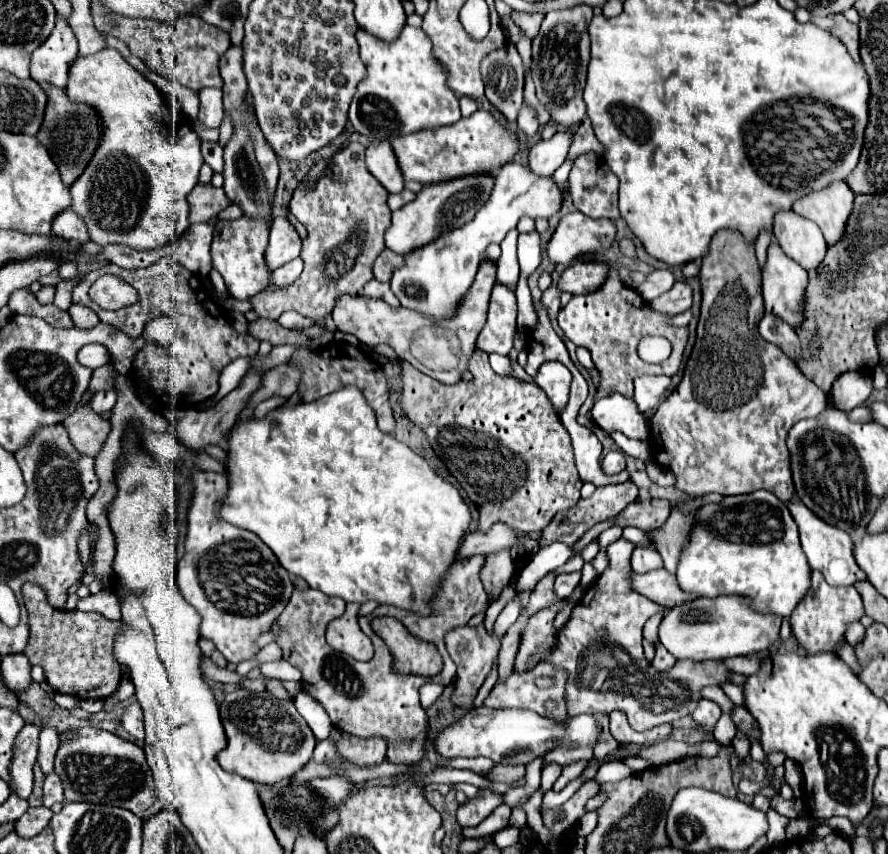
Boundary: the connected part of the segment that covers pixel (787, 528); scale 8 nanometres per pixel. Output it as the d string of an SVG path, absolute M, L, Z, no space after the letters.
M755 491L747 495L725 497L721 503L709 503L697 509L693 533L681 553L677 581L683 591L695 593L699 597L745 595L753 599L753 609L789 617L809 591L811 569L801 549L797 525L787 505L769 491Z

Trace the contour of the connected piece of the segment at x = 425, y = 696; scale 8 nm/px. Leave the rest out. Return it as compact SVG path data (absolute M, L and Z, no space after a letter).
M427 683L425 687L421 687L421 705L427 709L439 695L441 695L441 691L443 691L443 687L441 685L437 685L437 683Z

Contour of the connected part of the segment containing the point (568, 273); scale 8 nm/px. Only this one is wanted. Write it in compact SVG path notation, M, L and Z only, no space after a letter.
M573 263L569 265L557 283L557 289L563 293L571 293L571 295L585 295L585 293L593 293L607 275L609 267L603 263Z

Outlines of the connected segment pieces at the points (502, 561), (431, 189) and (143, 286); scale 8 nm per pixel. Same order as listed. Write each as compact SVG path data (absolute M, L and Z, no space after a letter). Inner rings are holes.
M501 551L487 557L485 567L481 569L481 581L485 585L489 603L499 599L501 591L511 583L515 573L517 573L517 565L509 551Z
M473 175L461 177L457 181L425 185L413 203L407 203L405 207L393 211L391 227L385 231L385 247L393 253L407 255L409 251L419 249L421 245L427 245L429 241L435 241L437 237L449 233L449 229L459 229L461 225L469 223L489 199L493 181L493 175Z
M169 259L161 269L159 269L157 265L151 265L151 267L147 267L147 269L125 271L125 269L117 267L117 265L103 265L103 267L99 267L99 269L91 271L81 283L75 285L75 289L73 289L73 303L81 303L81 305L93 309L93 311L97 313L97 317L99 317L103 323L115 325L117 329L121 329L121 331L127 333L129 337L141 337L141 335L143 335L145 323L149 323L149 321L155 319L155 317L167 315L167 317L175 319L175 325L177 325L177 341L168 348L160 347L154 343L148 343L147 349L139 351L139 355L137 355L137 359L135 359L135 363L133 363L133 371L131 371L131 377L133 377L135 381L137 381L137 379L145 381L145 383L151 387L155 399L159 401L159 399L163 397L163 401L165 401L167 405L169 405L169 403L171 403L171 405L177 405L177 403L179 403L179 405L185 405L185 407L197 407L199 401L211 399L211 397L219 391L219 375L221 375L221 371L223 371L231 361L235 361L235 359L239 359L239 357L255 357L257 351L259 351L259 341L257 341L255 337L251 337L251 335L241 335L241 333L237 333L237 331L231 327L231 323L229 323L227 311L223 311L223 309L213 301L211 293L201 287L201 283L197 281L197 277L195 277L193 273L189 273L185 267L181 267L181 265L179 265L177 261L173 261L173 259ZM107 273L109 273L109 275L115 275L115 277L119 277L119 279L123 279L123 281L129 283L129 285L133 285L133 287L137 289L139 297L141 297L139 303L137 303L137 305L131 305L131 307L125 307L125 309L119 309L119 311L105 311L105 309L101 309L97 303L93 303L93 301L89 299L89 287L91 287L101 275L107 275Z

